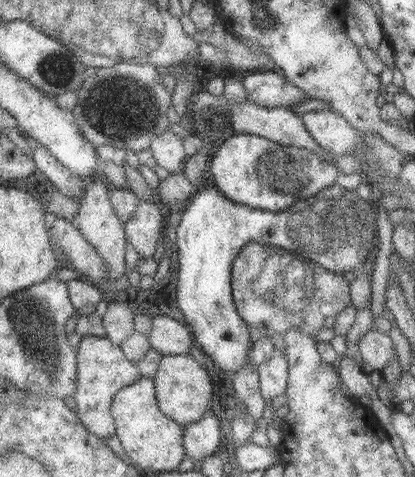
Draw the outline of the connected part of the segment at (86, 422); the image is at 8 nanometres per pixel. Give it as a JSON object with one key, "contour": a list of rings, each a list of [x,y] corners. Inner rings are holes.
{"contour":[[[88,335],[82,337],[79,350],[78,390],[74,392],[77,415],[83,425],[96,436],[105,439],[116,434],[115,417],[111,414],[116,394],[134,385],[141,378],[136,363],[123,354],[122,347],[107,337]]]}

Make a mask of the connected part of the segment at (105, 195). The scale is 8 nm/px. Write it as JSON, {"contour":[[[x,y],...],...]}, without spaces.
{"contour":[[[95,177],[87,181],[86,193],[81,201],[79,213],[74,216],[74,224],[84,235],[84,238],[97,248],[98,254],[106,261],[109,266],[108,282],[116,281],[126,272],[124,264],[124,252],[126,252],[126,235],[124,234],[124,225],[121,218],[116,214],[116,210],[111,202],[111,191],[114,188],[106,184],[102,179]]]}

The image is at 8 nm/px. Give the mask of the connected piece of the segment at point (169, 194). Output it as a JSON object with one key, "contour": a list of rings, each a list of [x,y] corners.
{"contour":[[[181,171],[160,181],[159,190],[161,195],[159,204],[169,212],[177,207],[185,206],[196,188]]]}

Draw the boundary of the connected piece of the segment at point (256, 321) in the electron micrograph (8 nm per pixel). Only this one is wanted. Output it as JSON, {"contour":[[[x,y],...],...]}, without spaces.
{"contour":[[[249,242],[234,259],[231,288],[233,299],[242,321],[250,331],[250,343],[252,346],[260,338],[273,338],[275,334],[284,338],[288,331],[298,329],[308,333],[310,337],[316,336],[322,329],[328,329],[336,325],[338,315],[351,305],[350,283],[340,273],[330,272],[315,261],[307,261],[297,253],[286,249],[264,245],[258,242]]]}

